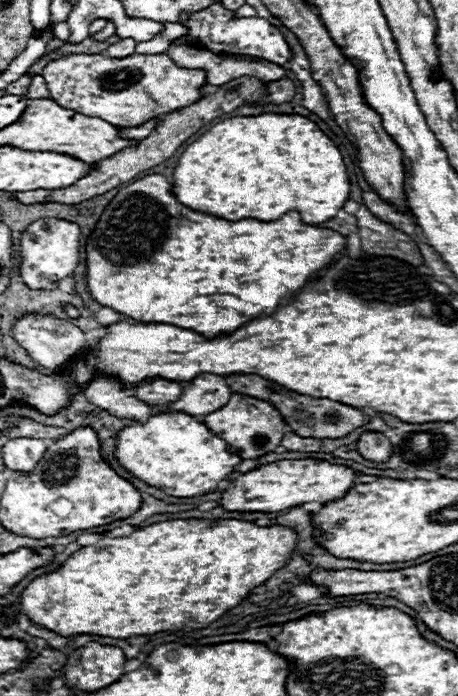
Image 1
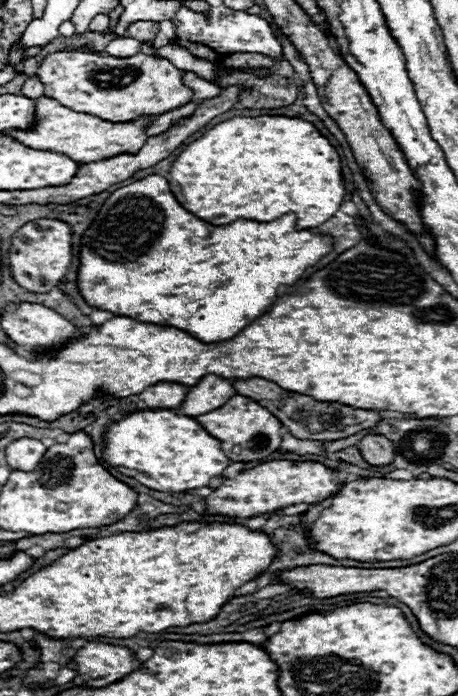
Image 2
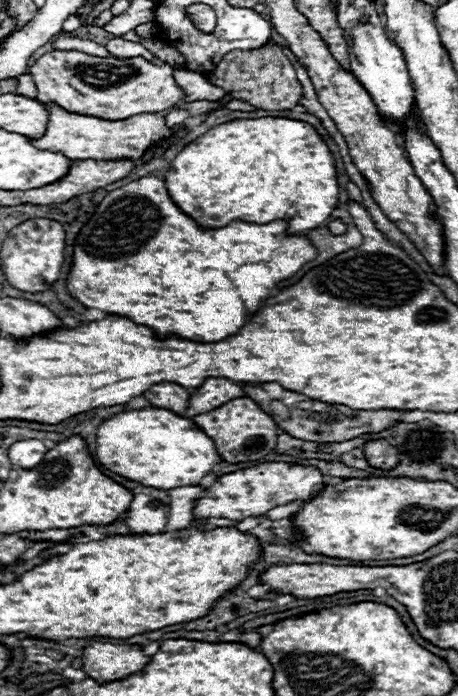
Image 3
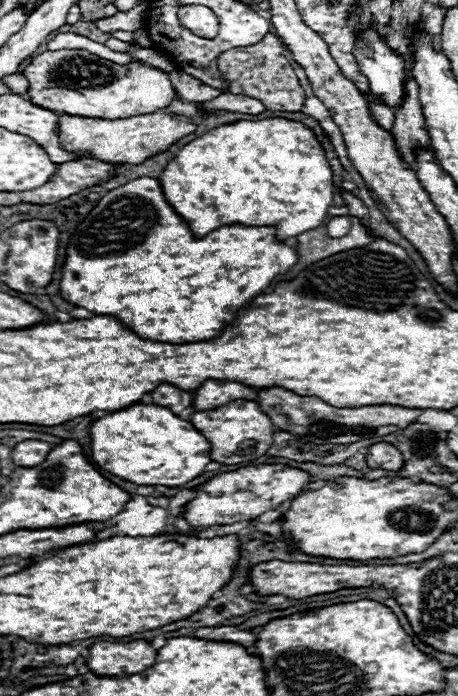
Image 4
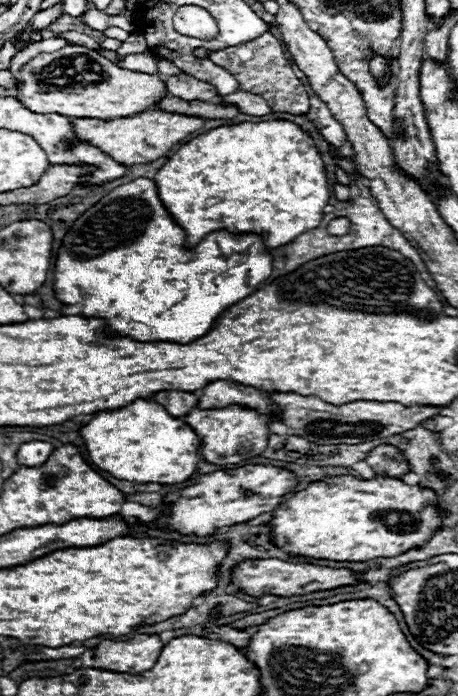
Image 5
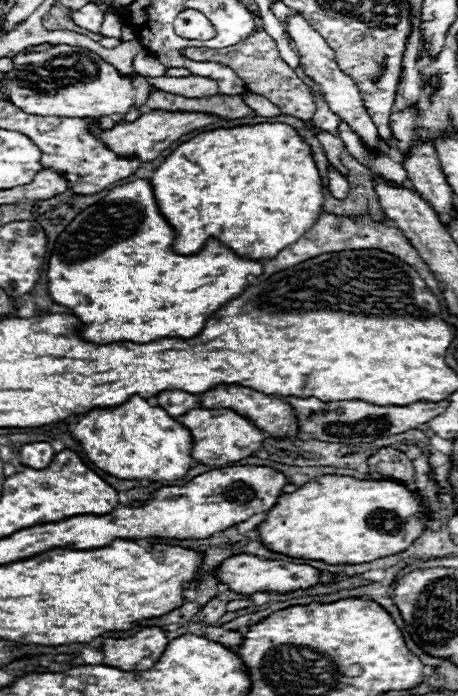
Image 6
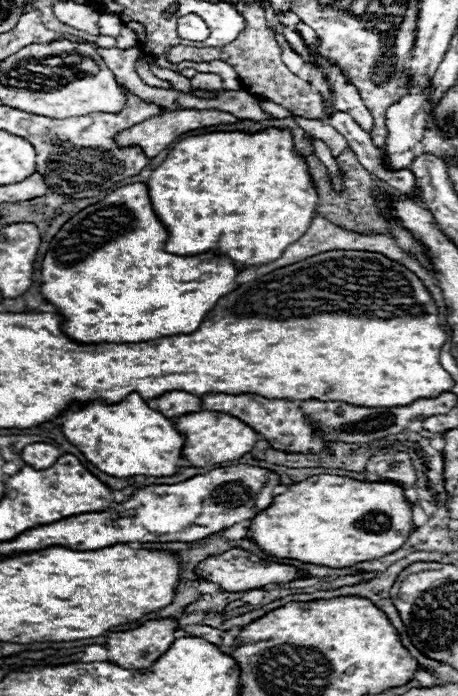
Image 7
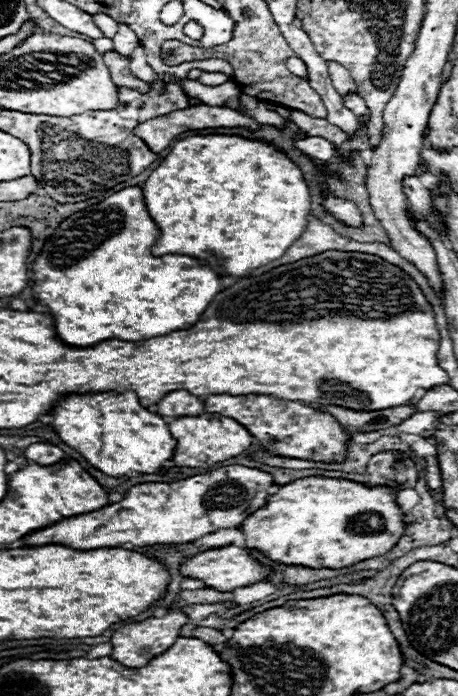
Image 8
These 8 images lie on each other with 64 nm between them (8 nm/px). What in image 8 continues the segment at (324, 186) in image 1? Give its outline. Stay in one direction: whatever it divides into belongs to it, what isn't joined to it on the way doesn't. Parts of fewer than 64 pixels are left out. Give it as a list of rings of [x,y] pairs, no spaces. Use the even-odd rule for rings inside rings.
[[[228,134],[188,136],[176,142],[172,152],[142,184],[142,190],[148,212],[162,230],[162,236],[152,252],[160,256],[184,254],[208,260],[216,272],[224,270],[228,276],[244,276],[284,256],[286,248],[302,236],[312,204],[310,188],[300,166],[294,164],[282,150],[264,140],[248,140]]]

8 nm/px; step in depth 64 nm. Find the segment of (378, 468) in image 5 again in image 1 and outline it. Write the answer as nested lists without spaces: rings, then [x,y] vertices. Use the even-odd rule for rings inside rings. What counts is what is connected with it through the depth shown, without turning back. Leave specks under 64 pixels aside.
[[[364,432],[356,444],[360,454],[372,462],[382,462],[392,454],[390,440],[380,432]]]

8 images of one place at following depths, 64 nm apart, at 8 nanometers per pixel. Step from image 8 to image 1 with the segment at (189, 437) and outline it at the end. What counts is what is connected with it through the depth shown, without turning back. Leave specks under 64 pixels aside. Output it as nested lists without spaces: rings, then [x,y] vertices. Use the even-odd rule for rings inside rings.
[[[232,394],[230,402],[224,408],[220,408],[200,420],[228,446],[242,448],[242,458],[246,458],[246,460],[272,452],[276,446],[280,446],[282,436],[288,430],[288,424],[284,422],[284,418],[280,418],[280,412],[274,404],[264,402],[260,398],[244,396],[244,394]]]

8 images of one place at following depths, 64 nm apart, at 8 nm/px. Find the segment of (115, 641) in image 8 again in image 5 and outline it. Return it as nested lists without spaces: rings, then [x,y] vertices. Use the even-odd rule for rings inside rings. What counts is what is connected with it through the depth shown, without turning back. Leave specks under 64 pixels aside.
[[[140,634],[126,642],[104,640],[100,642],[94,652],[94,668],[98,670],[112,670],[112,672],[128,672],[138,674],[150,670],[162,650],[162,642],[158,636]]]

